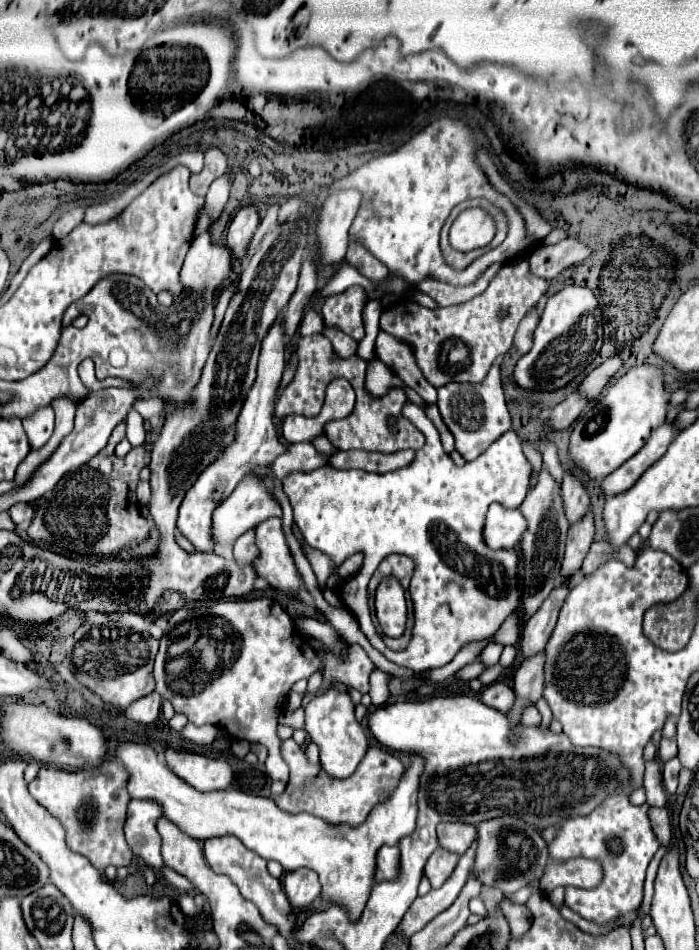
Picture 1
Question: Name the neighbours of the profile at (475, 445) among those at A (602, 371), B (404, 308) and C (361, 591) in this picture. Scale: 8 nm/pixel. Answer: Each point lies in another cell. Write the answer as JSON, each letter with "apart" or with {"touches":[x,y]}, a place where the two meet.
{"A":"apart","B":{"touches":[468,382]},"C":{"touches":[489,446]}}

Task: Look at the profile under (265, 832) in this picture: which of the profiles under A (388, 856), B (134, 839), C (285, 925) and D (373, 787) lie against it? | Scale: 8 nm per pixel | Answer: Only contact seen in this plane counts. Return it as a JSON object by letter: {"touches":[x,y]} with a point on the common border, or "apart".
{"A":{"touches":[375,856]},"B":{"touches":[151,801]},"C":{"touches":[241,841]},"D":{"touches":[338,824]}}

